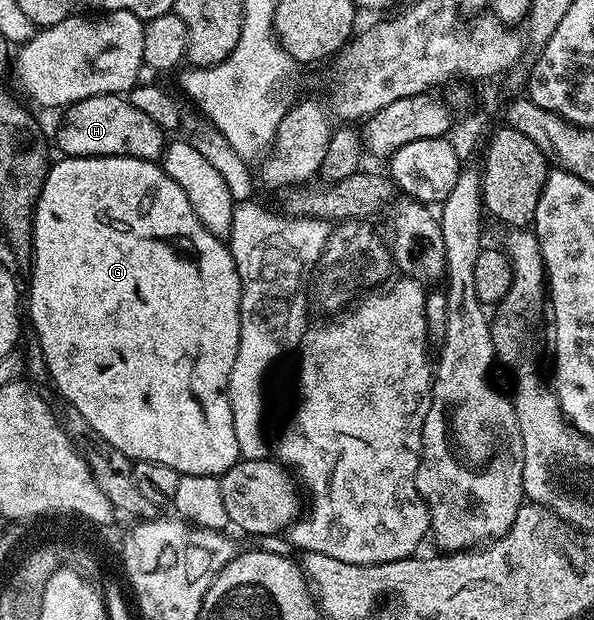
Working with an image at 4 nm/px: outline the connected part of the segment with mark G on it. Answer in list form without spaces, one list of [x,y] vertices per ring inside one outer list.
[[[65,156],[61,161],[54,163],[46,174],[46,180],[43,182],[42,192],[38,196],[38,202],[33,210],[33,251],[31,265],[33,264],[33,281],[29,284],[29,296],[27,292],[27,320],[33,323],[33,328],[37,331],[37,344],[41,347],[41,356],[45,359],[45,364],[49,367],[49,376],[53,379],[55,387],[61,391],[61,396],[66,401],[68,407],[74,408],[83,416],[88,424],[88,431],[96,434],[111,446],[117,447],[126,456],[134,461],[150,460],[151,462],[163,462],[163,466],[171,466],[175,471],[186,476],[191,474],[203,474],[204,476],[220,477],[231,466],[235,466],[240,457],[239,442],[235,438],[235,422],[233,421],[233,411],[231,402],[226,389],[229,387],[229,376],[233,373],[233,367],[237,362],[239,354],[239,338],[241,337],[241,283],[237,267],[233,261],[233,256],[229,253],[228,243],[222,237],[211,234],[203,222],[191,210],[191,202],[187,202],[187,194],[179,190],[175,182],[161,167],[160,163],[151,160],[140,160],[130,156]]]

